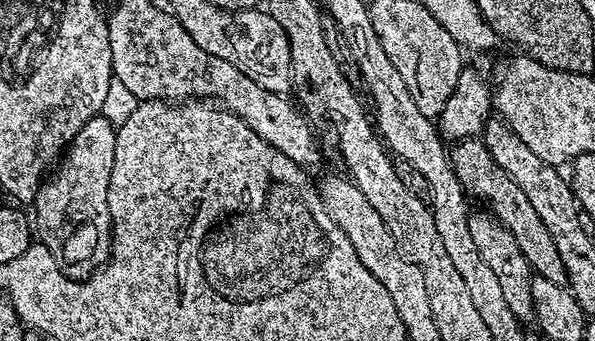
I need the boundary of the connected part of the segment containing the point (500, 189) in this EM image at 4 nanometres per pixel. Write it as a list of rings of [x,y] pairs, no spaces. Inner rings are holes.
[[[463,139],[455,142],[450,149],[450,160],[452,170],[459,176],[461,182],[474,183],[481,193],[490,201],[494,207],[495,216],[507,226],[514,239],[518,239],[518,247],[522,247],[522,255],[526,255],[528,266],[533,274],[545,277],[550,283],[558,283],[562,286],[569,284],[569,274],[564,266],[563,257],[558,249],[558,243],[554,241],[554,235],[542,223],[538,211],[534,211],[530,199],[526,199],[522,187],[506,175],[494,163],[494,159],[484,147],[483,140],[480,139]]]

